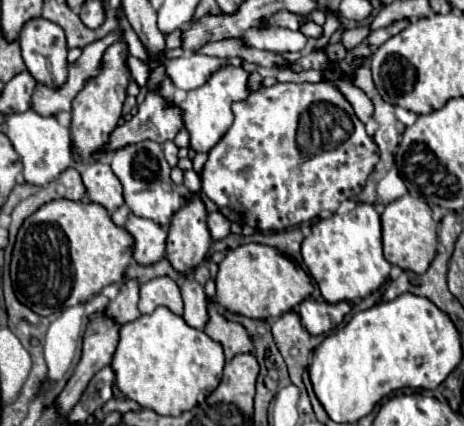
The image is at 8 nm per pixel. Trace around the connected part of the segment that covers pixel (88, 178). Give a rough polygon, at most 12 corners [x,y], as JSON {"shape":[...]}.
{"shape":[[107,161],[81,173],[89,201],[109,213],[125,203],[123,185]]}

